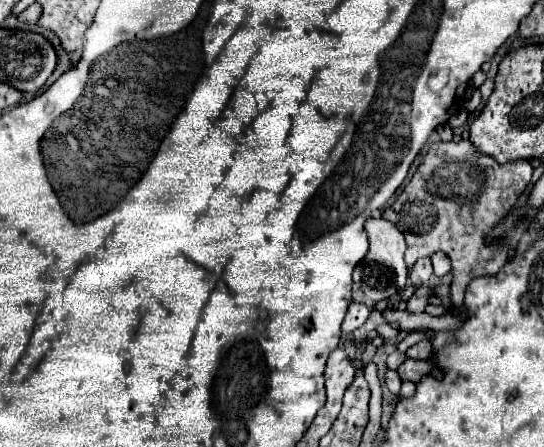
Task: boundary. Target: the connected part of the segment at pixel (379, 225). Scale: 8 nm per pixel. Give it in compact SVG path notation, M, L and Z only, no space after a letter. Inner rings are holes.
M369 217L365 221L365 231L369 237L369 253L363 257L363 261L355 267L353 271L353 281L361 281L361 291L365 293L367 299L371 299L373 303L377 301L385 301L393 295L397 295L397 291L403 291L407 285L407 265L403 261L403 253L405 253L405 237L403 233L387 219L379 217Z

